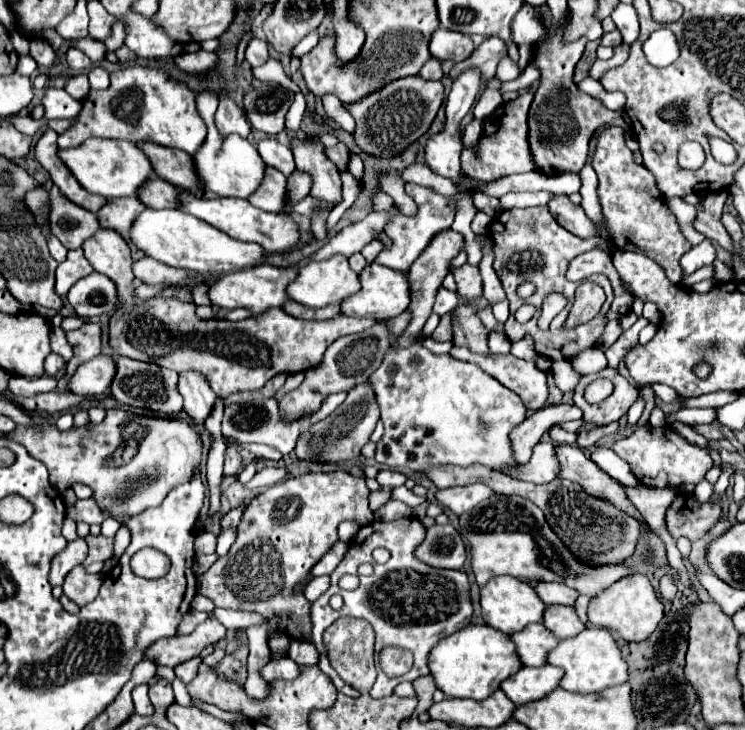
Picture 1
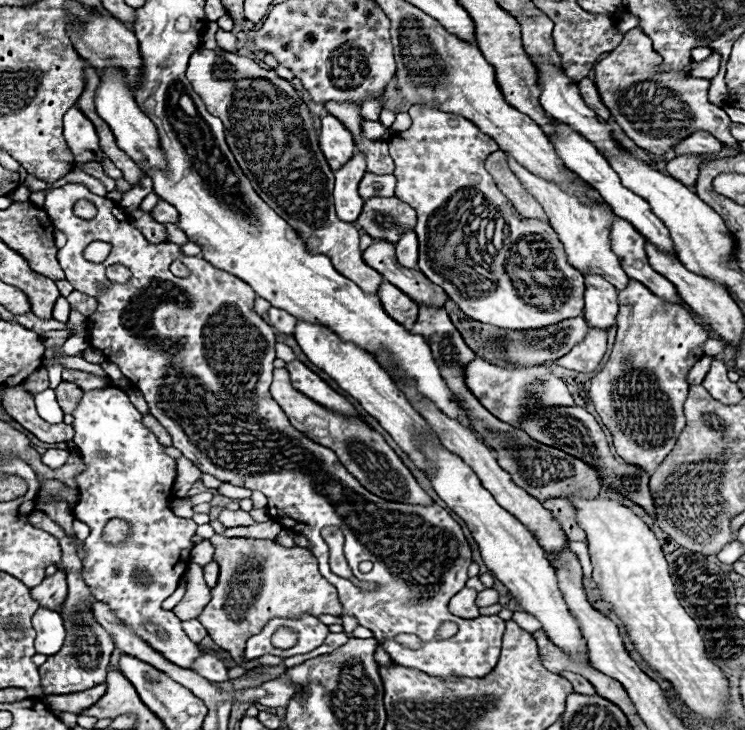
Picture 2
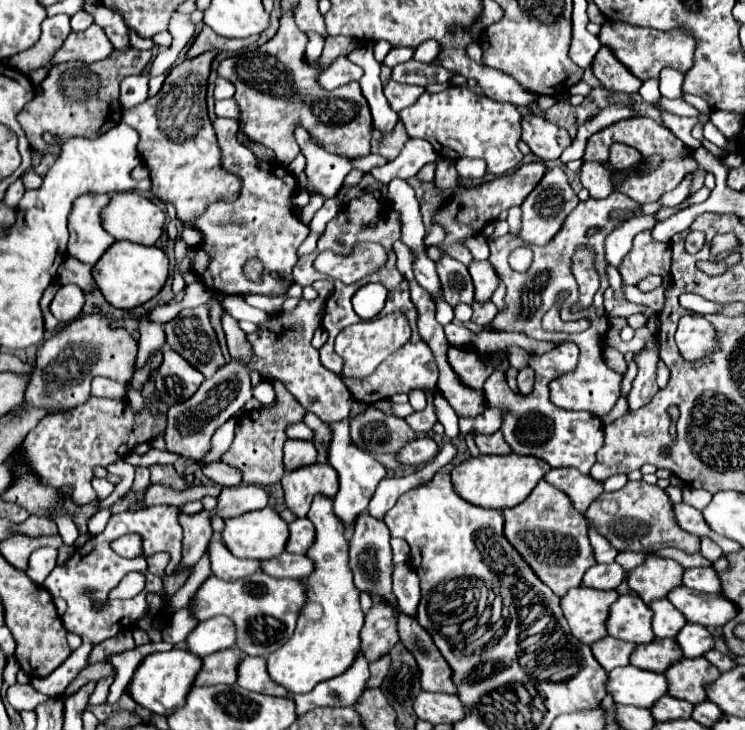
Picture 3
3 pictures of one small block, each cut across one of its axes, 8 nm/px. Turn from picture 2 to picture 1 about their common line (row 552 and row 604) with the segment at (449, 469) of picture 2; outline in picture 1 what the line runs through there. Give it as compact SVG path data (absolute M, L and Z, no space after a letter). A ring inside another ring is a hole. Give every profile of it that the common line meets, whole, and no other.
M504 576L504 578L494 578L480 590L480 604L482 604L482 618L486 620L488 626L504 632L504 634L514 634L524 630L532 622L542 622L546 604L538 598L536 590L518 578Z

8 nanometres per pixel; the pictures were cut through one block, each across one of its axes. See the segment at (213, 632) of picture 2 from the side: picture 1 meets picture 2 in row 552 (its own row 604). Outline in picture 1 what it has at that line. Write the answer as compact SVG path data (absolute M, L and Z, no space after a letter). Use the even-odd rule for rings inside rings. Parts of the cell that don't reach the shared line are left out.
M344 470L288 478L248 502L238 526L236 542L226 556L220 556L210 570L198 578L198 592L206 594L214 606L258 612L264 618L260 626L246 630L250 656L244 690L250 698L264 700L270 696L270 682L260 674L260 668L268 664L266 640L270 618L276 616L284 620L278 626L282 634L296 636L296 640L312 640L312 602L308 602L304 594L294 594L294 586L308 580L314 564L338 542L336 528L340 522L356 520L360 526L368 526L374 520L374 514L368 508L368 494L370 490L366 488L364 478L356 478ZM286 620L292 620L294 624L290 626Z

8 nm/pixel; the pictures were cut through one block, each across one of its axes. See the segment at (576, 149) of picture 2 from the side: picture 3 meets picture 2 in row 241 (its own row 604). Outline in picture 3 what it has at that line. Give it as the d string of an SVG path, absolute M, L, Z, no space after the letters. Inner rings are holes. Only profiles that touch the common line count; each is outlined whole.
M666 598L652 602L652 606L648 608L654 612L654 636L674 638L678 630L686 624L686 618Z

